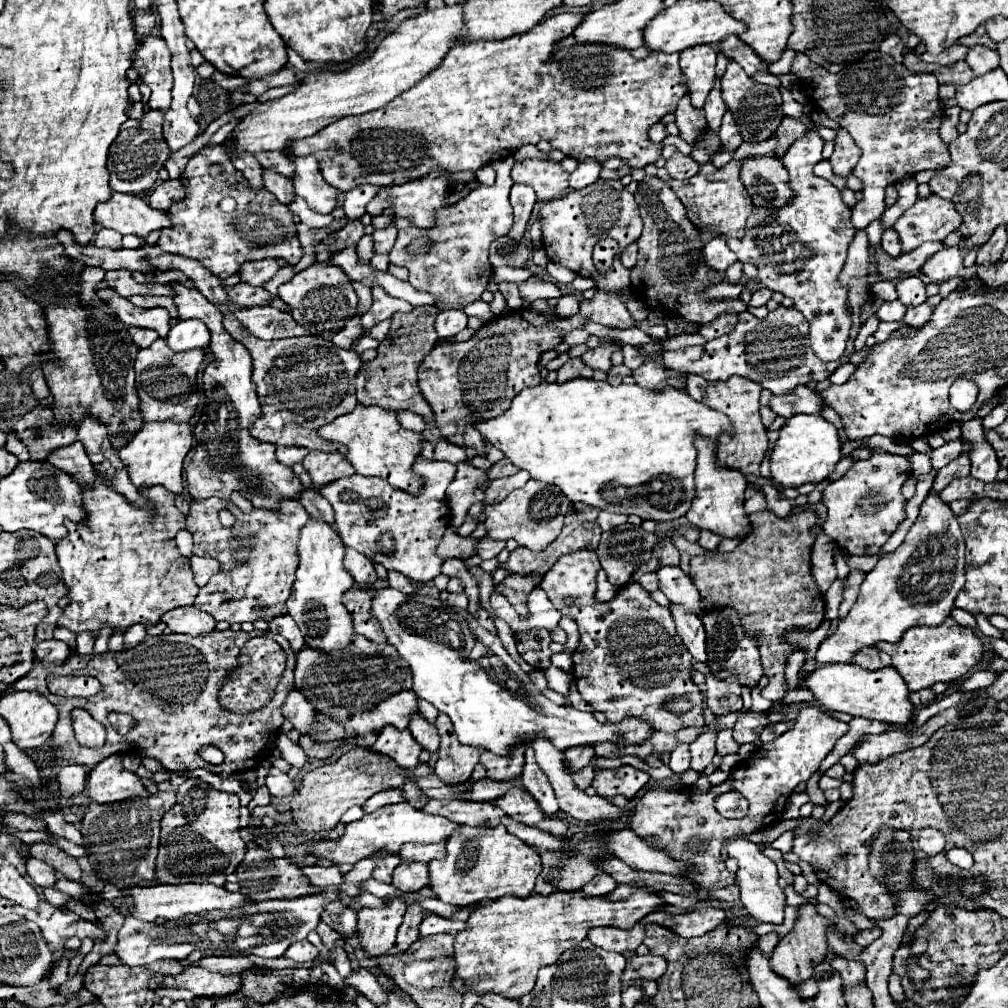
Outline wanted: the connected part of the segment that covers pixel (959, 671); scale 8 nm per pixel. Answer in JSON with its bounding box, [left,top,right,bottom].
[875,616,983,692]

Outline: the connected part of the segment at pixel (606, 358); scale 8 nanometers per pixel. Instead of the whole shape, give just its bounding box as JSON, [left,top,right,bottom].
[581,340,621,372]

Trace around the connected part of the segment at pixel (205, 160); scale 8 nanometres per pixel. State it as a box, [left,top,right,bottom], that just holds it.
[157,146,303,278]

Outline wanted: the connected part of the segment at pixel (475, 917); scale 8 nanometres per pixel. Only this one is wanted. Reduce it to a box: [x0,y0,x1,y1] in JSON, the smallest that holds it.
[451,892,665,998]

